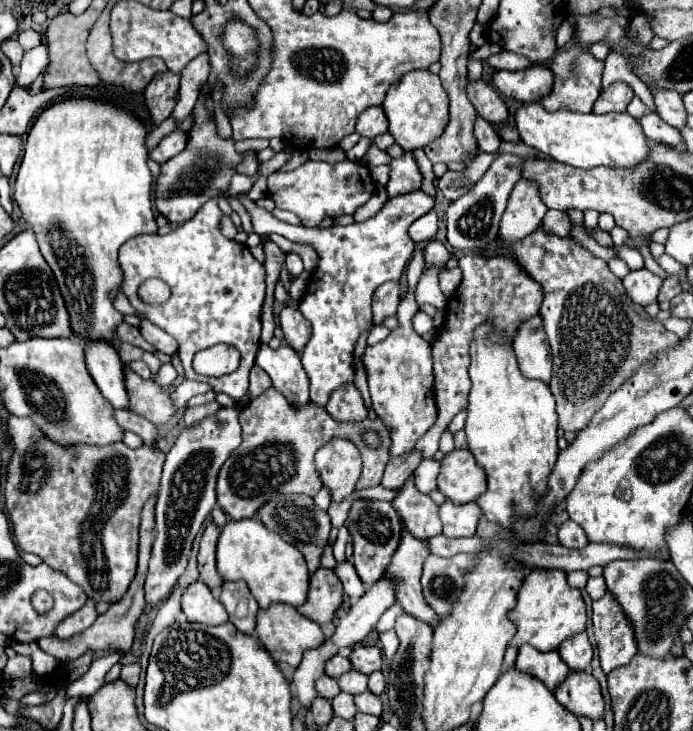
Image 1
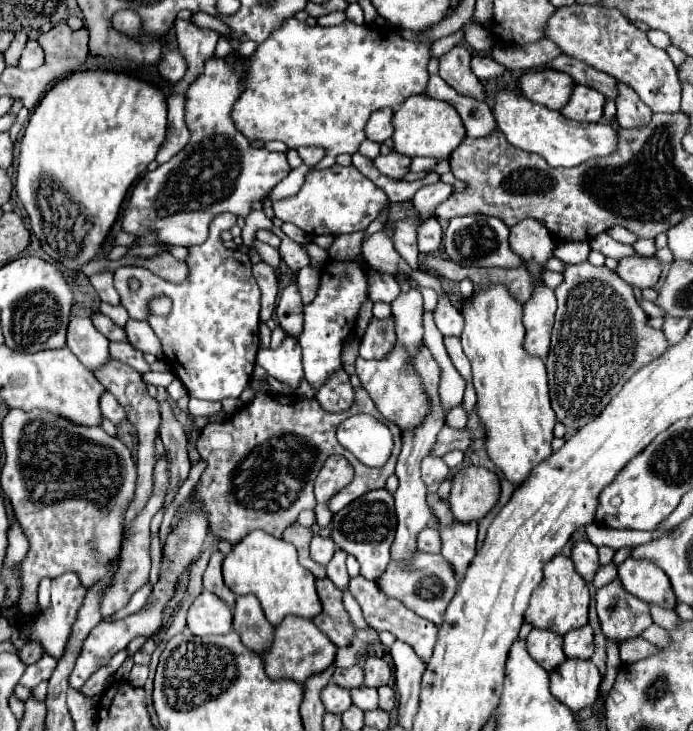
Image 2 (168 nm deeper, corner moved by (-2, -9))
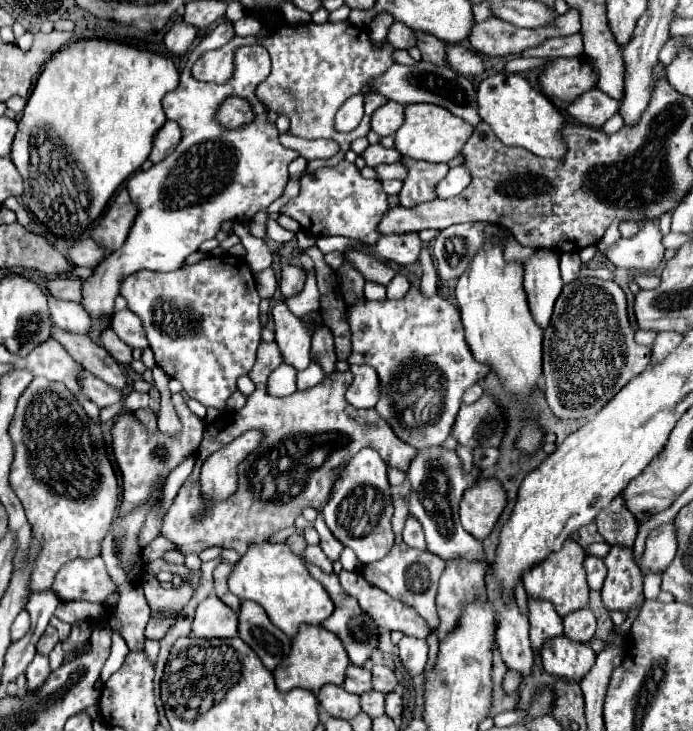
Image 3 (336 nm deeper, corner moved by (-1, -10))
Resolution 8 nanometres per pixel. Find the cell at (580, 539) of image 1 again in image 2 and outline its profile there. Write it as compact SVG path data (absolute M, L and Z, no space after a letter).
M577 541L573 547L571 555L577 573L585 581L593 581L597 569L599 569L599 557L597 557L597 547L591 541Z

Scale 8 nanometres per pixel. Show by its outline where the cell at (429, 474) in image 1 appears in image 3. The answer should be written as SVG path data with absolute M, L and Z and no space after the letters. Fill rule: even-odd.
M260 342L256 352L256 364L250 370L250 380L256 384L254 394L234 416L220 416L218 422L206 426L204 440L198 448L198 460L194 472L178 490L168 514L164 516L160 534L170 540L182 554L200 554L206 548L232 548L238 554L246 552L250 540L266 542L276 532L294 524L304 508L312 506L318 512L326 506L340 470L352 460L362 446L378 448L388 468L408 470L416 448L406 446L396 438L390 424L378 416L374 408L354 408L346 400L346 390L352 382L350 372L334 372L330 378L310 390L296 392L286 398L272 398L266 394L268 374L282 364L276 342ZM248 430L260 430L264 434L262 444L244 458L238 466L238 490L222 502L204 502L200 490L200 468L210 454L236 440Z

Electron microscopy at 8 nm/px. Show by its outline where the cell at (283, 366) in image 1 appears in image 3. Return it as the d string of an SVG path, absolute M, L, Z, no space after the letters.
M286 302L272 308L272 320L276 324L276 344L280 348L284 364L304 370L310 364L310 334L304 330L298 316L294 316Z

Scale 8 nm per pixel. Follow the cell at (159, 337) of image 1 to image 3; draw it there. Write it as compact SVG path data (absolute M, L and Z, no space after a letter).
M124 308L122 312L116 312L112 316L112 330L118 334L118 338L122 342L126 342L132 348L148 348L148 338L144 334L144 326L140 322L140 318L130 312L128 308Z

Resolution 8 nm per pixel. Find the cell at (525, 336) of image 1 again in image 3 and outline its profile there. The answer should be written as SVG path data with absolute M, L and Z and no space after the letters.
M534 248L534 254L524 262L524 290L534 322L546 328L552 318L554 302L562 290L558 252Z

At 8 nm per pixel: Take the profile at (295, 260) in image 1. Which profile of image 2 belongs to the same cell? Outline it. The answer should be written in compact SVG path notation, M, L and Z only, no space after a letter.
M273 226L271 230L281 238L279 253L281 253L283 261L285 261L291 269L299 271L299 269L303 269L303 267L311 265L311 257L307 257L307 251L303 249L303 245L301 245L301 243L295 243L293 239L289 239L289 237L281 231L280 227Z

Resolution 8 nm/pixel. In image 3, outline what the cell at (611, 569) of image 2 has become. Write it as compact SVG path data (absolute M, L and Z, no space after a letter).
M622 496L614 498L614 502L610 502L610 506L606 506L598 514L596 524L598 532L610 546L622 546L622 548L634 546L638 522L626 508L622 508Z

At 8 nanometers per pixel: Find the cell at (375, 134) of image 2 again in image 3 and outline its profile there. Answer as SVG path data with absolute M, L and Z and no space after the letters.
M388 102L374 110L372 114L372 132L376 132L380 138L382 136L392 136L404 120L404 106L398 106L396 102Z

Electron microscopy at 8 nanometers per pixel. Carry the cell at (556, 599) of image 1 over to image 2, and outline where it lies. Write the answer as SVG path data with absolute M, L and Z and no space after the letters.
M559 553L545 565L545 577L531 595L529 607L525 611L525 621L529 621L533 627L551 629L559 635L565 635L567 631L587 623L587 607L589 607L587 583L575 571L571 557Z

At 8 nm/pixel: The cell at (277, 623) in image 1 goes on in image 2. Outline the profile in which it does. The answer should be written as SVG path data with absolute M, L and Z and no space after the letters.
M289 615L283 619L283 623L279 627L275 627L273 647L263 655L265 673L271 679L291 679L291 681L297 681L299 685L303 685L311 675L317 675L317 673L323 673L325 669L329 669L335 661L335 653L337 653L337 647L329 641L327 635L323 635L315 627L315 623L311 619Z

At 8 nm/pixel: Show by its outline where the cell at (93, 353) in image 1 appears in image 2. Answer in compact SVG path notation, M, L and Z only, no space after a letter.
M71 315L67 327L67 347L89 369L97 369L109 359L109 339L99 333L89 317Z

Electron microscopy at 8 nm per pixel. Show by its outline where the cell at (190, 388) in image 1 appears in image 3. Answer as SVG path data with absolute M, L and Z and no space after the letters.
M34 378L24 394L18 398L18 406L8 432L14 444L10 486L26 510L26 518L32 526L34 538L38 538L40 542L40 552L36 556L36 564L32 568L28 584L30 594L34 594L50 590L58 570L66 562L76 558L100 556L100 544L106 538L110 522L120 506L120 486L106 452L100 424L86 416L78 398L74 398L70 390L62 386L62 382L46 382L46 378Z

